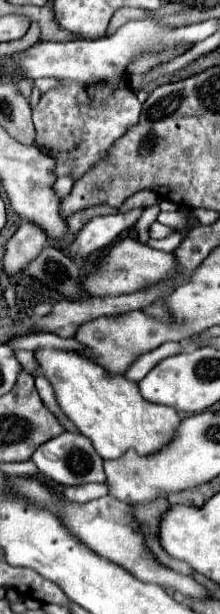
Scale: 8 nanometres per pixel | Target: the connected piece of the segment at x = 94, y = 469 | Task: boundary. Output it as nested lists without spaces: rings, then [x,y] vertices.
[[[61,433],[59,437],[49,439],[43,443],[31,457],[31,461],[39,467],[39,471],[53,479],[55,483],[69,487],[69,485],[81,485],[81,483],[105,483],[105,471],[103,471],[103,459],[95,453],[89,439],[79,433]]]

